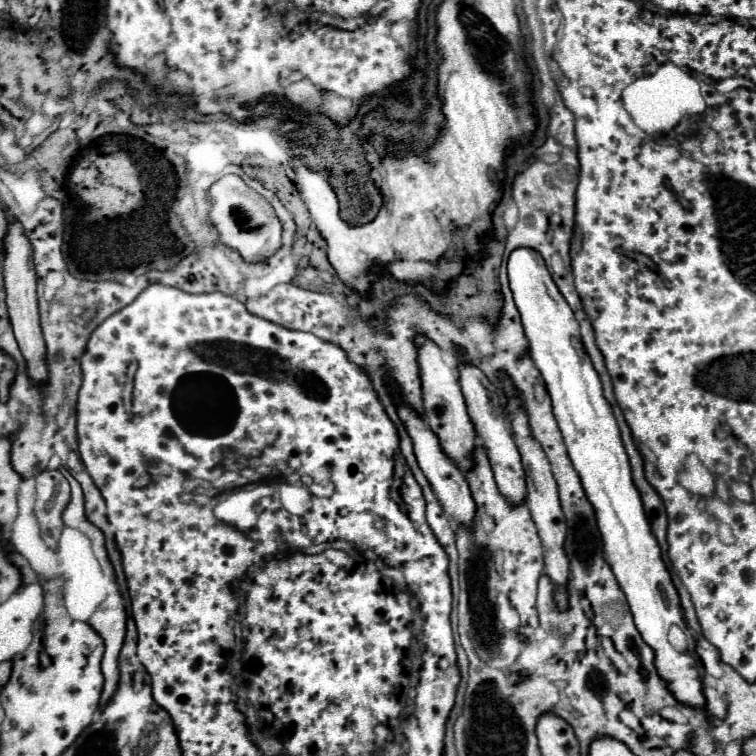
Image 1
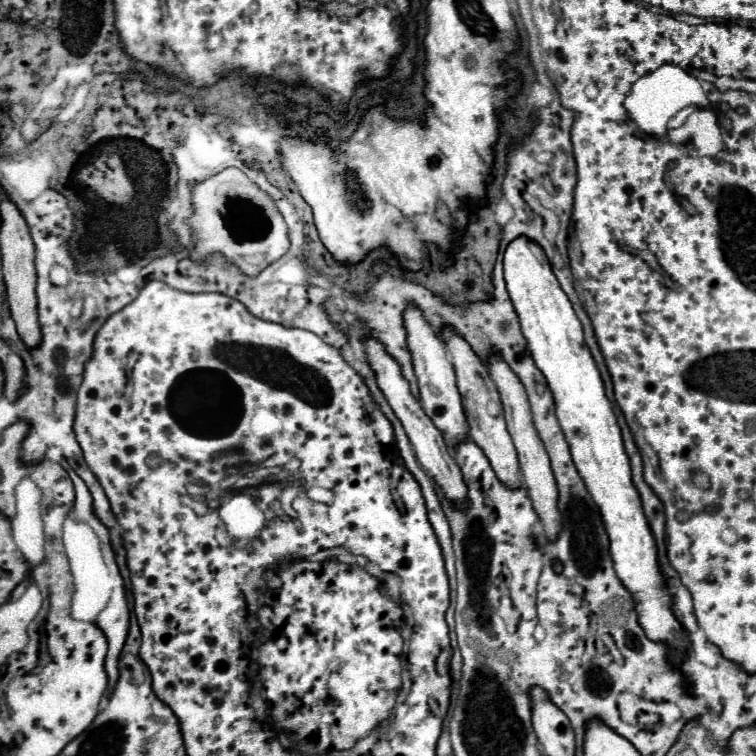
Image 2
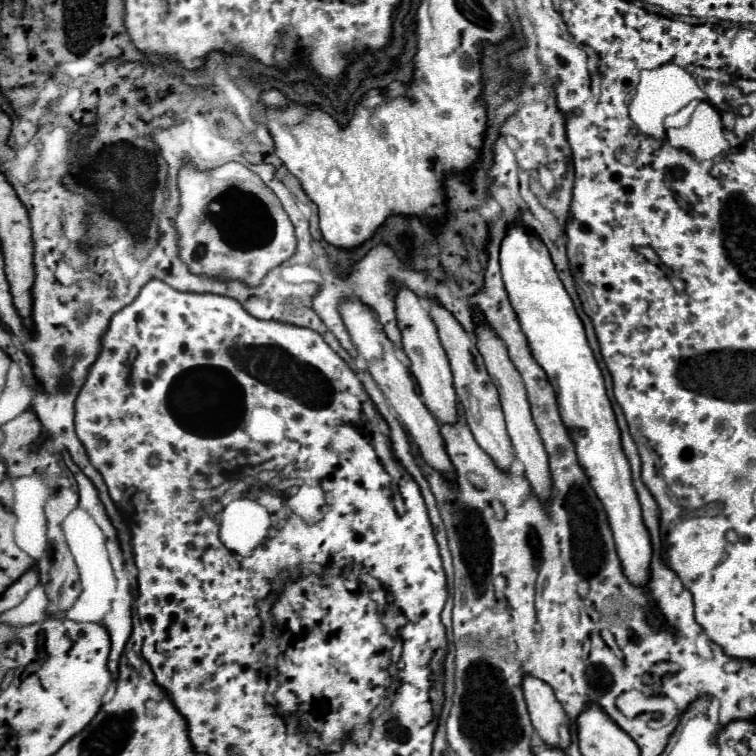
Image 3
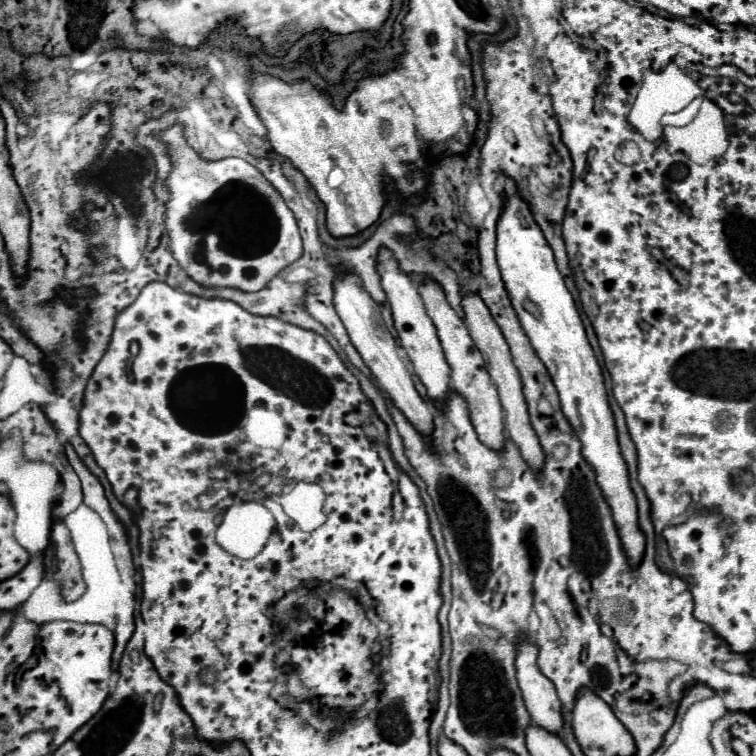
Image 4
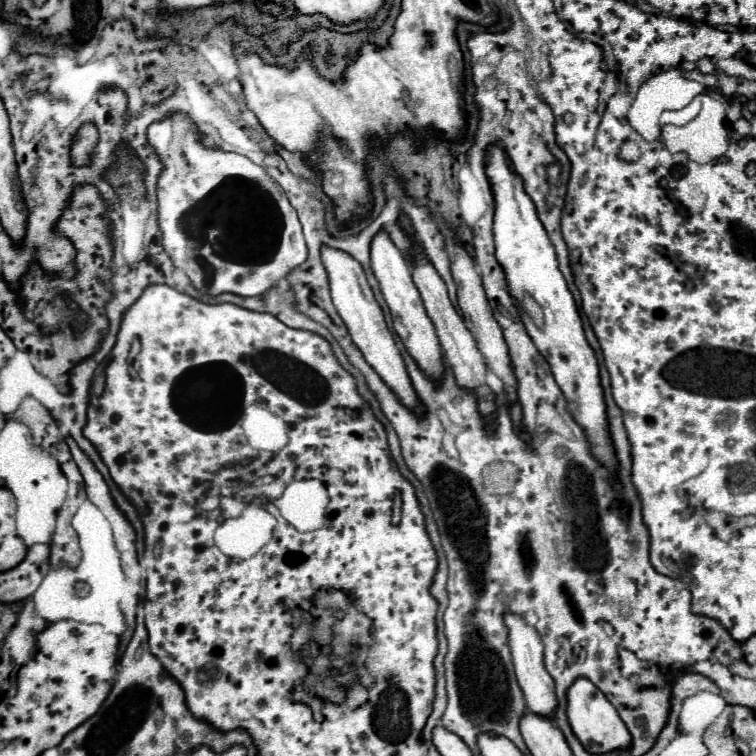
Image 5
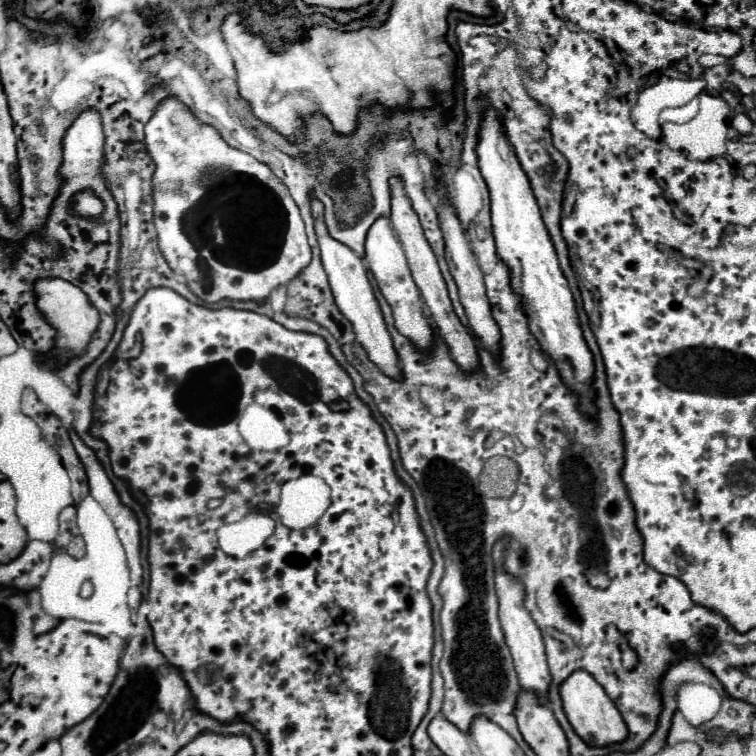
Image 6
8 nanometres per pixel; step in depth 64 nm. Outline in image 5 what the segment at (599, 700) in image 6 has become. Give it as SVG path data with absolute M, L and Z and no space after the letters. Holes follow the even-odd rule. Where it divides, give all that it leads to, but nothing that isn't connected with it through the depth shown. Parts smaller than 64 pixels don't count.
M576 678L572 686L566 692L566 714L570 720L570 726L582 746L592 754L604 754L616 748L628 748L630 746L630 732L622 718L618 716L616 708L608 702L608 698L588 680L588 678Z

